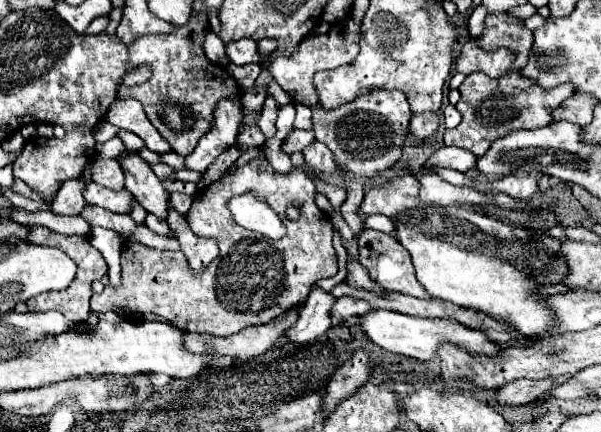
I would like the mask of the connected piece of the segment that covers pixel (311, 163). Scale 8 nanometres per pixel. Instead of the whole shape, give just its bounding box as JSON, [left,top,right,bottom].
[90,140,340,336]

